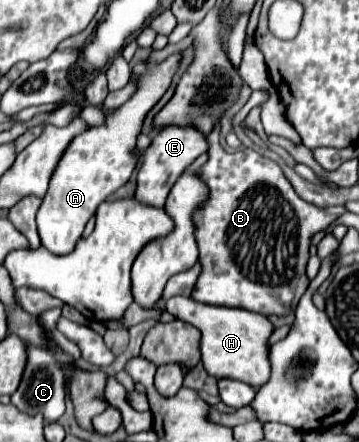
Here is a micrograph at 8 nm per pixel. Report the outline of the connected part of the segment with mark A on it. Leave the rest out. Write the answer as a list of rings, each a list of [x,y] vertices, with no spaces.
[[[176,52],[154,66],[148,66],[148,60],[136,62],[132,68],[132,74],[136,76],[136,92],[130,96],[130,100],[114,110],[108,110],[102,126],[90,126],[70,142],[50,178],[50,188],[36,216],[38,234],[46,250],[54,254],[70,254],[70,250],[74,250],[74,242],[82,236],[84,226],[90,216],[94,216],[98,204],[128,182],[140,154],[136,140],[142,130],[142,122],[152,106],[170,88],[180,60],[182,54]]]

